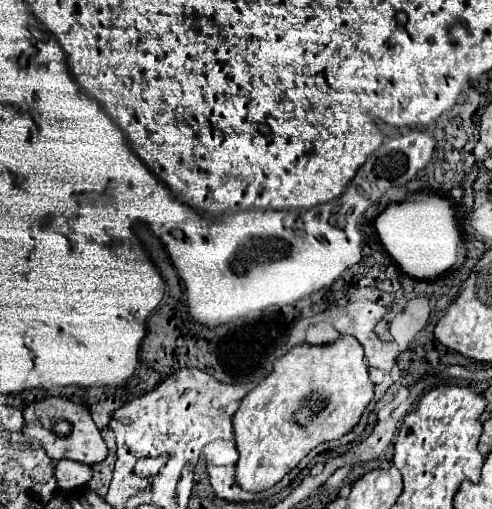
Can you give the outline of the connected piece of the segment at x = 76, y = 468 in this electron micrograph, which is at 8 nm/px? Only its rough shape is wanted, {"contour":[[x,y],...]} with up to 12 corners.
{"contour":[[62,459],[54,467],[58,487],[78,489],[90,481],[92,467]]}

